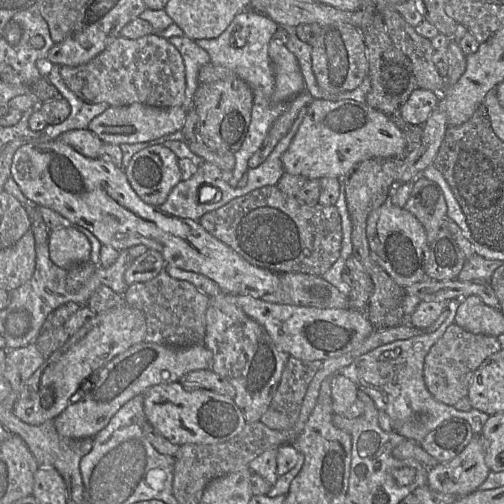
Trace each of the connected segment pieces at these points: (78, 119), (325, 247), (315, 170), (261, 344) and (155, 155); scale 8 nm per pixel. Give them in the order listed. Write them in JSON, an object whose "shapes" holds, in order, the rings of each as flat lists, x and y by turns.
{"shapes":[[[54,64,47,76,48,80,56,87,62,97,67,100,71,107,70,115,62,123,46,126,46,129,40,130,41,135,48,135,49,139,56,140,58,137,70,130,87,129,89,123,106,109,109,104,102,102,98,104,89,104,78,98,68,87,60,75,60,65]],[[277,185,264,186,236,197,203,215,198,222,250,264,275,273,322,276,337,261,342,245,341,218,335,205,308,205,283,193]],[[315,98,308,105,308,111,301,122,288,149,282,155,286,173,319,180,323,177,342,178,359,163,372,158,401,157,407,152,407,142,402,131,384,113,367,103,355,100,331,100]],[[224,292,209,299,204,345,213,353,211,369,235,388,234,402,246,422,260,421,277,390,290,355,276,348,267,331,236,304,235,295]],[[164,145,140,150,124,169,127,179,142,201,161,206,171,190,182,181,177,156]]]}

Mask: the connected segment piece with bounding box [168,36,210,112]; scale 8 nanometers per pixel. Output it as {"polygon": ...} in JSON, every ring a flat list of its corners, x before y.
{"polygon":[[186,36,171,37,168,41,179,51,185,66,185,99,182,107,187,112,194,105,193,96,199,85,199,70,210,62,209,54]]}

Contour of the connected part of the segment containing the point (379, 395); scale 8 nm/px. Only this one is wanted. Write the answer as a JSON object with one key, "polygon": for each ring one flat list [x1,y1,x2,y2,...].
{"polygon":[[448,301,449,315,435,331,378,346,357,357,339,372,353,381,359,390,365,392,379,411,384,411,390,417,394,432,419,444,430,431,446,420,464,419,471,426,474,435,479,435,489,418,488,414,474,408,459,411,454,406,439,402,429,392,423,378,425,357,447,328,454,323,460,301]]}

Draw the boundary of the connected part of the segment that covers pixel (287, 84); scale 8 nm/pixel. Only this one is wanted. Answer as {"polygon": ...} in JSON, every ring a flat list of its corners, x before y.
{"polygon":[[273,38,269,42,268,54,275,75,275,87,271,100,273,103,287,103,305,90,299,62,284,43]]}

